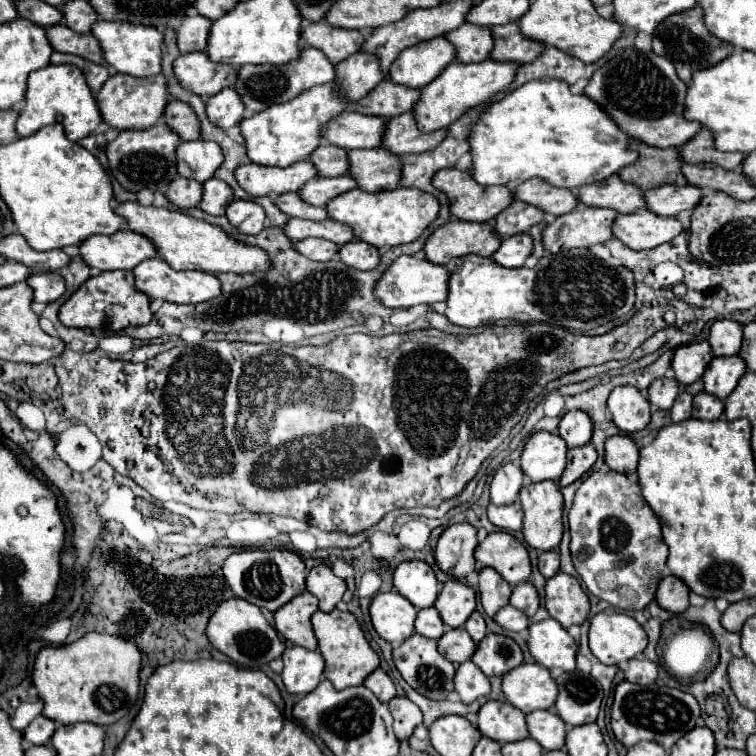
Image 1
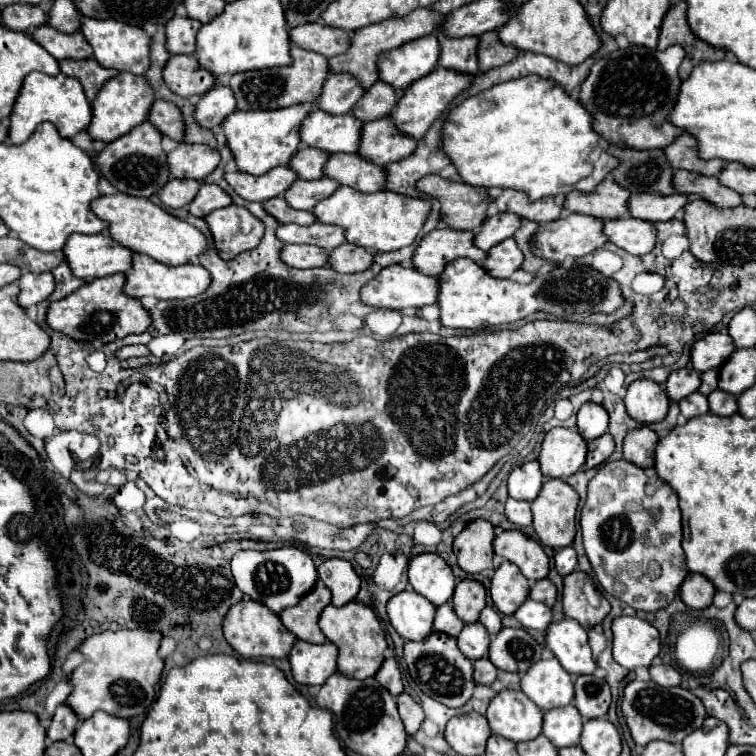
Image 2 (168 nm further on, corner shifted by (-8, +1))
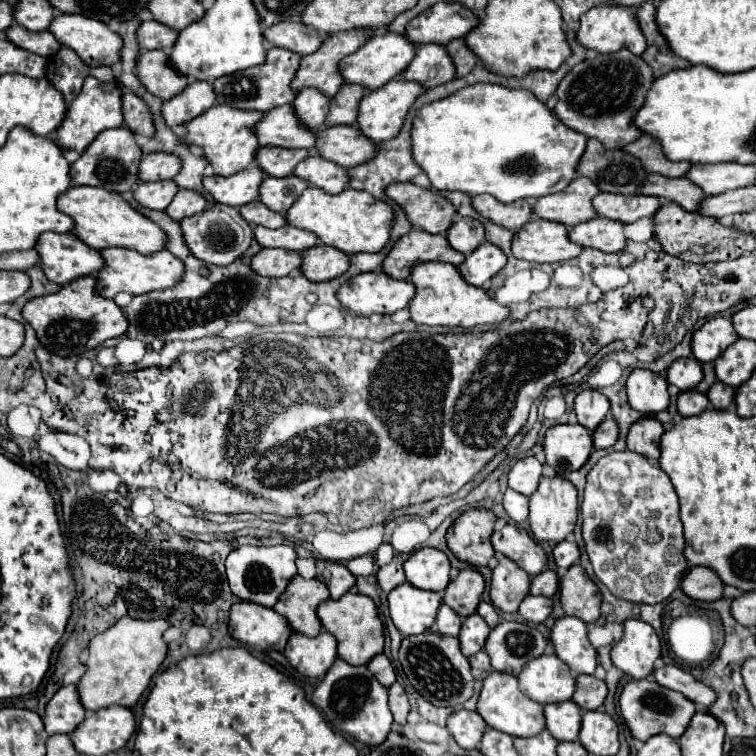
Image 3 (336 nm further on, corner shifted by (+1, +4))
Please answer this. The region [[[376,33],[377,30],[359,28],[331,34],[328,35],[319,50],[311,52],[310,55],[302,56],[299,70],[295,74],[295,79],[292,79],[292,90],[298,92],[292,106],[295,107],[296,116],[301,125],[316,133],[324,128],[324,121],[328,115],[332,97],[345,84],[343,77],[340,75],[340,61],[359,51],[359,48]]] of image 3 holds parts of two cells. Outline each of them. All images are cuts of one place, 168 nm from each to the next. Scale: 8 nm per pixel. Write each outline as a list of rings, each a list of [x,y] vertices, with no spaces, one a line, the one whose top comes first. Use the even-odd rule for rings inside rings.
[[[359,28],[328,35],[319,50],[311,52],[310,55],[304,55],[300,59],[299,70],[295,74],[295,79],[292,79],[292,90],[299,92],[306,90],[306,87],[316,87],[316,90],[324,95],[329,97],[336,95],[336,92],[339,92],[339,88],[345,84],[343,77],[340,75],[340,61],[359,51],[359,48],[376,33],[377,30]]]
[[[306,87],[306,90],[298,92],[292,106],[295,107],[296,116],[301,125],[317,133],[324,128],[331,100],[332,97],[320,93],[316,87]]]

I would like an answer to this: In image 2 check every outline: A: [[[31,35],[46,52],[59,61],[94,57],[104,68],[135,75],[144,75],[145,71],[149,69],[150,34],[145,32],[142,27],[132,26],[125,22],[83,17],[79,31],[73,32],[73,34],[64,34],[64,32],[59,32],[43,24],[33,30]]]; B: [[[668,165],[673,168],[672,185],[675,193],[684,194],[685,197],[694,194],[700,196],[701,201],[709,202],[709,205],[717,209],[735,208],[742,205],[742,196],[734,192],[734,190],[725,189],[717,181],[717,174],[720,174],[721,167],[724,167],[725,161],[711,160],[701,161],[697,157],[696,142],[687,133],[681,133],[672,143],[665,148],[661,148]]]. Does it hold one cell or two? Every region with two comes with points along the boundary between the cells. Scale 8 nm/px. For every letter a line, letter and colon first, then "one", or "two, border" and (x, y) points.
A: two, border (79, 30), (91, 48), (93, 56)
B: two, border (673, 171), (675, 169), (687, 169), (702, 175), (716, 176)

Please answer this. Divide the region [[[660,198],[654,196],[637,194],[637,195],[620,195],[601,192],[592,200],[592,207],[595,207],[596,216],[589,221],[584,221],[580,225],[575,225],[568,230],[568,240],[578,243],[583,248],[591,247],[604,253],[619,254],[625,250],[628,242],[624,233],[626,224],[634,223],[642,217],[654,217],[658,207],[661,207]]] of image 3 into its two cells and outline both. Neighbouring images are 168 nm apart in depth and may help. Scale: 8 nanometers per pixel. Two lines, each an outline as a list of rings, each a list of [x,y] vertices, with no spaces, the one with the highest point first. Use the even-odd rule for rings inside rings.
[[[601,192],[592,200],[592,207],[595,207],[598,216],[629,224],[642,217],[654,217],[661,202],[660,198],[649,195],[627,196]]]
[[[596,215],[589,221],[568,230],[568,240],[583,248],[591,247],[604,253],[619,254],[628,242],[624,233],[626,223]]]

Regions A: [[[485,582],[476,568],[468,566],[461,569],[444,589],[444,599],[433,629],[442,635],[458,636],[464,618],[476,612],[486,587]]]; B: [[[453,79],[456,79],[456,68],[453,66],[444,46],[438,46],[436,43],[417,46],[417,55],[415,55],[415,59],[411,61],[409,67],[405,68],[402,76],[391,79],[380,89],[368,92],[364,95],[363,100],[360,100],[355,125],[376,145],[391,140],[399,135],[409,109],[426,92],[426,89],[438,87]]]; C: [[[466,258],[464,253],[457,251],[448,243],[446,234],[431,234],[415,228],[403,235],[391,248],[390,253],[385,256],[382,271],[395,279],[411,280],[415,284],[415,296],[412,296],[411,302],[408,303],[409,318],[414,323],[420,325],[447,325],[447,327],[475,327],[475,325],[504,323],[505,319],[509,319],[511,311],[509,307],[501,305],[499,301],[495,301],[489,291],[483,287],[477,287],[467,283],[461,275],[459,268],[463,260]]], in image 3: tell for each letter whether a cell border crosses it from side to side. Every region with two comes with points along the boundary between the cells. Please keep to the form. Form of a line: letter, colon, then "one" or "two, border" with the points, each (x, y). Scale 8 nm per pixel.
A: two, border (443, 602), (453, 609), (463, 618)
B: two, border (401, 77), (419, 82), (426, 88)
C: two, border (457, 268), (452, 263), (441, 260), (419, 262), (411, 269), (410, 279)

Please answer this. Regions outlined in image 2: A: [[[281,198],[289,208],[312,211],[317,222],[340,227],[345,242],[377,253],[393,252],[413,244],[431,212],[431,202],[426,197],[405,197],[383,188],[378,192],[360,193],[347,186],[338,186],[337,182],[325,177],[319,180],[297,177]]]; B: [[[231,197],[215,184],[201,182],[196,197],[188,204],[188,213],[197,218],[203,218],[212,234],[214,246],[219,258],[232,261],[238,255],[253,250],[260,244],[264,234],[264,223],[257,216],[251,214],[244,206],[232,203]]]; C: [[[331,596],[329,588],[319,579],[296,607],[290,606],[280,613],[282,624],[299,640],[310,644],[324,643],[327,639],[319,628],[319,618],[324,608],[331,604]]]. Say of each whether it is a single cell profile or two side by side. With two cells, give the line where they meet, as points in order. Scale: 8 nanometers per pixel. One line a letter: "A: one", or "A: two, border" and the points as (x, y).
A: two, border (338, 186), (333, 192), (320, 199), (311, 210)
B: two, border (232, 203), (210, 211), (202, 217)
C: one

